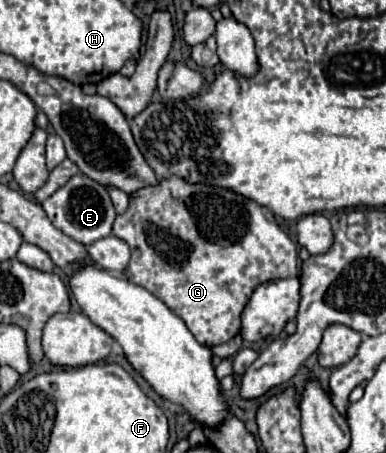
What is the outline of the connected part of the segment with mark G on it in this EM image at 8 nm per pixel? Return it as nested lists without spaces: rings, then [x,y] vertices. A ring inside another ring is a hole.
[[[170,175],[170,177],[160,177],[156,185],[146,185],[142,189],[138,189],[136,193],[130,195],[130,205],[126,209],[126,213],[118,215],[116,221],[114,221],[114,229],[112,233],[120,239],[124,239],[132,251],[132,259],[124,271],[126,279],[144,287],[146,291],[150,291],[154,297],[158,297],[160,301],[166,303],[168,309],[172,309],[178,317],[184,319],[184,323],[188,325],[188,329],[192,331],[192,335],[196,337],[198,343],[202,345],[208,345],[208,347],[214,347],[214,345],[220,345],[220,343],[226,343],[230,341],[234,335],[240,333],[240,327],[242,327],[242,311],[244,307],[248,305],[254,289],[262,283],[268,283],[268,281],[274,281],[274,279],[286,279],[286,277],[296,277],[298,275],[298,251],[296,251],[296,245],[292,243],[292,239],[280,229],[280,225],[276,223],[276,217],[274,213],[268,209],[268,207],[262,207],[258,205],[256,201],[252,199],[246,199],[230,189],[222,189],[222,187],[214,187],[214,185],[204,185],[204,183],[188,183],[186,179],[182,177],[176,177],[176,175]]]

